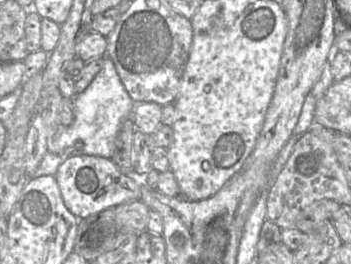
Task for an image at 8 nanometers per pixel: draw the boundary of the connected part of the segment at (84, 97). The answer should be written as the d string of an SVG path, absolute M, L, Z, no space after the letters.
M106 54L101 70L83 92L76 94L73 103L74 121L70 126L64 126L60 123L52 135L48 133L48 153L69 154L76 150L74 149L76 141L81 140L84 142L84 148L81 150L83 155L111 159L122 123L128 117L131 118L135 102L122 84L113 61Z

